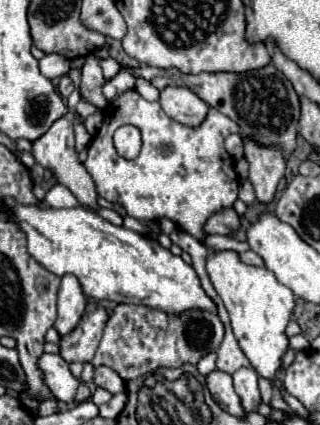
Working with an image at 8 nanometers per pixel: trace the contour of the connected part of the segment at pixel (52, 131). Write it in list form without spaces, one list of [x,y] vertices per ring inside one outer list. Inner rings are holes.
[[[61,118],[57,120],[39,140],[33,142],[33,156],[35,156],[35,162],[39,162],[45,170],[51,170],[57,178],[59,184],[67,186],[73,196],[79,200],[81,206],[89,208],[89,210],[99,210],[99,204],[97,204],[97,190],[95,190],[95,184],[93,184],[93,178],[89,176],[85,164],[79,162],[77,158],[77,150],[75,150],[75,136],[73,136],[73,124],[69,118]]]

